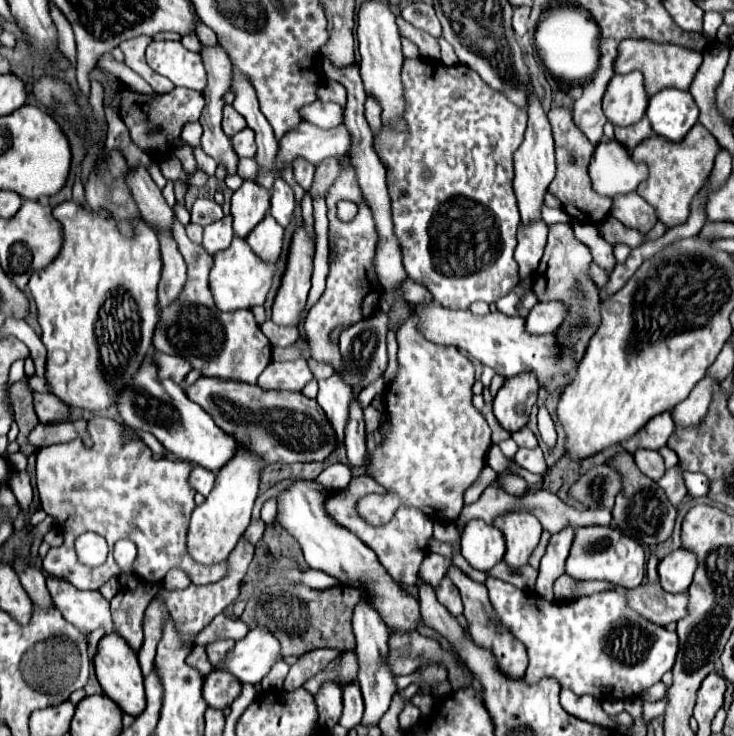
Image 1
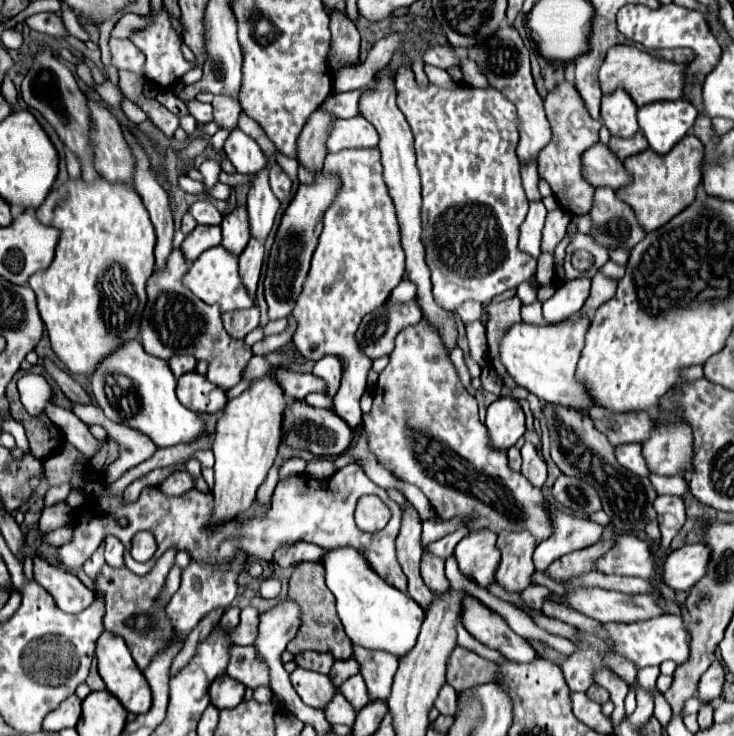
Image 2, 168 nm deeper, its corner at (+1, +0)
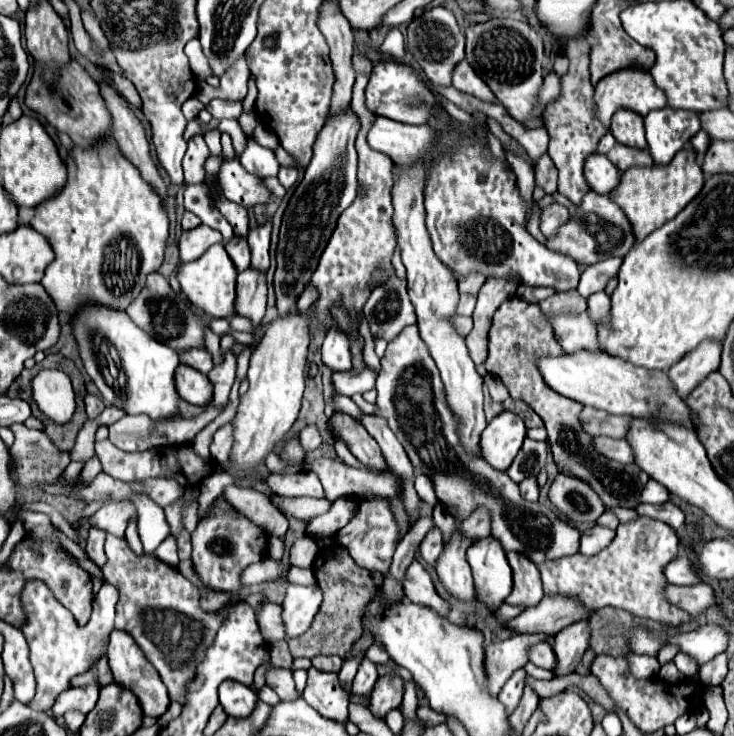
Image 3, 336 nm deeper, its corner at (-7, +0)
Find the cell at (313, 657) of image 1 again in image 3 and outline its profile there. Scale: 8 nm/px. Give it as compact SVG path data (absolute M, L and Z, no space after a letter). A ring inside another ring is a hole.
M316 655L312 659L312 665L320 671L332 671L332 673L338 673L340 671L340 665L342 665L342 659L340 657L326 657L326 655Z

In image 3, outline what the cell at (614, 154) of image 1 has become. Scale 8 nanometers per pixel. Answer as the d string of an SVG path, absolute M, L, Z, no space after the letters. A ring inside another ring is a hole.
M592 153L584 163L584 177L592 191L606 195L620 183L620 171L602 153Z

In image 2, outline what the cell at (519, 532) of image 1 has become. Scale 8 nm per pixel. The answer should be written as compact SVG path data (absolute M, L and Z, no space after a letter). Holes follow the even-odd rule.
M502 531L498 535L496 547L502 553L502 563L496 573L496 581L508 593L520 593L532 583L534 563L532 553L536 549L536 539L528 531Z

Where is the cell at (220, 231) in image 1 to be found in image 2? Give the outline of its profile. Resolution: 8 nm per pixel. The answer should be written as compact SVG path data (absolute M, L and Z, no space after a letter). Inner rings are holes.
M196 225L196 229L186 235L186 239L180 245L180 251L184 253L186 261L192 263L200 257L202 251L220 245L220 227L208 227L208 225Z

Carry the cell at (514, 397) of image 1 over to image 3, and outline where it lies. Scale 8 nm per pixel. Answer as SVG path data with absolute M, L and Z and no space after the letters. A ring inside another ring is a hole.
M502 411L488 423L482 433L480 449L484 453L484 459L492 461L496 469L506 471L520 451L522 441L526 439L526 431L528 427L520 415L512 411Z

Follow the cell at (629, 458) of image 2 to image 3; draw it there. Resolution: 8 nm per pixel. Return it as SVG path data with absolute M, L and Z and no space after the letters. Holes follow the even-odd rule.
M594 437L596 449L604 453L608 459L620 463L634 463L634 451L626 439L610 439L610 437Z

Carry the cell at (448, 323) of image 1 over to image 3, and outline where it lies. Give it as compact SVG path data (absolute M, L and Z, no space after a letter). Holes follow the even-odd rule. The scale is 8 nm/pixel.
M578 349L574 353L564 355L542 355L538 357L536 365L538 371L542 373L544 383L552 391L582 405L602 409L612 415L630 415L630 417L664 415L664 419L674 419L692 425L690 421L692 411L676 397L676 391L672 389L672 383L668 381L666 373L660 373L660 377L648 377L648 373L644 373L644 369L640 367L620 361L618 357L610 357L602 351L588 351L588 349Z

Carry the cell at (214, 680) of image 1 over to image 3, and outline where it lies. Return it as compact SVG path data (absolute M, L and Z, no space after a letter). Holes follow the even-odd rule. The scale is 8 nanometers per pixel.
M224 681L218 689L220 705L230 717L244 717L252 713L252 707L256 707L258 695L244 683L238 681Z

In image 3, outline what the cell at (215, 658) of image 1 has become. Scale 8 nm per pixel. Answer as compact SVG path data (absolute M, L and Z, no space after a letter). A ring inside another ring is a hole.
M264 663L264 667L266 667L266 677L264 679L266 679L268 687L272 687L282 701L296 699L296 687L294 687L292 671L290 669L272 667L270 663Z

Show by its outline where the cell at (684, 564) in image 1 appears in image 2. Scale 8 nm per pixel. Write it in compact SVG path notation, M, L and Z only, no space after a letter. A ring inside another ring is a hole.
M704 543L684 545L672 551L664 563L664 583L674 591L688 591L708 571L712 551Z

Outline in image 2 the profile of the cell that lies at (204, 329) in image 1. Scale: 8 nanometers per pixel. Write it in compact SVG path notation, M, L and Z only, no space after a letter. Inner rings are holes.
M174 249L172 257L168 257L168 265L160 273L154 271L148 279L148 301L140 319L140 343L148 353L154 353L160 359L170 359L174 353L194 355L198 361L206 359L210 363L206 373L208 381L228 391L242 381L242 369L250 361L252 351L244 341L236 341L224 331L216 305L206 305L182 285L182 275L188 267L182 251Z

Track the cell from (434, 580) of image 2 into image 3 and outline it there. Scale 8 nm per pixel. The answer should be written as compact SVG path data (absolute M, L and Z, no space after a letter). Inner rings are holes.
M432 529L432 533L424 539L424 545L420 545L420 555L430 567L436 567L436 561L442 555L442 549L444 545L442 545L440 529Z

